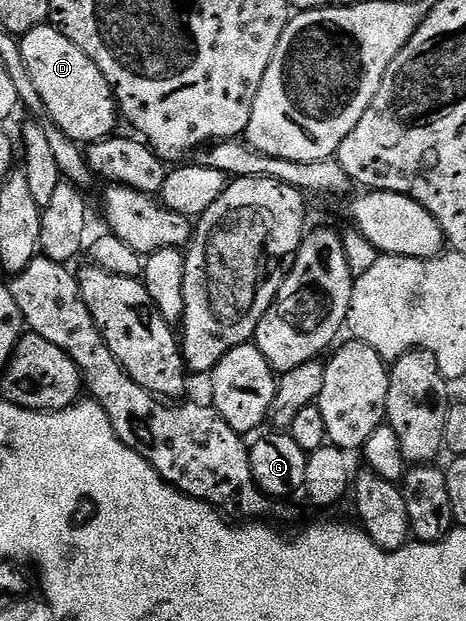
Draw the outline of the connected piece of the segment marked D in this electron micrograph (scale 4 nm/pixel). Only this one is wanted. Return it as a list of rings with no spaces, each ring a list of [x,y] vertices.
[[[47,23],[21,34],[20,44],[24,64],[36,83],[36,90],[40,91],[48,115],[67,135],[79,143],[91,143],[103,141],[115,132],[114,124],[120,121],[120,110],[114,91],[100,67],[96,67],[72,39]]]

